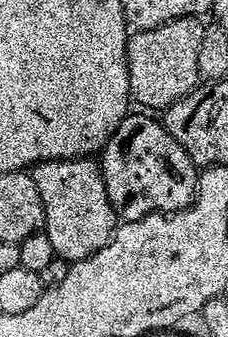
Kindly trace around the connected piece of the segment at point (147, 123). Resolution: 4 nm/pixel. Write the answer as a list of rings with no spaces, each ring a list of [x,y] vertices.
[[[130,113],[125,120],[115,129],[115,133],[106,141],[99,155],[101,165],[101,176],[107,185],[107,197],[111,201],[113,210],[117,212],[122,220],[142,219],[148,215],[168,213],[170,211],[181,211],[193,202],[193,194],[197,191],[197,176],[199,168],[191,161],[191,157],[167,133],[164,122],[160,118],[152,119],[152,114],[141,113],[136,115]]]

